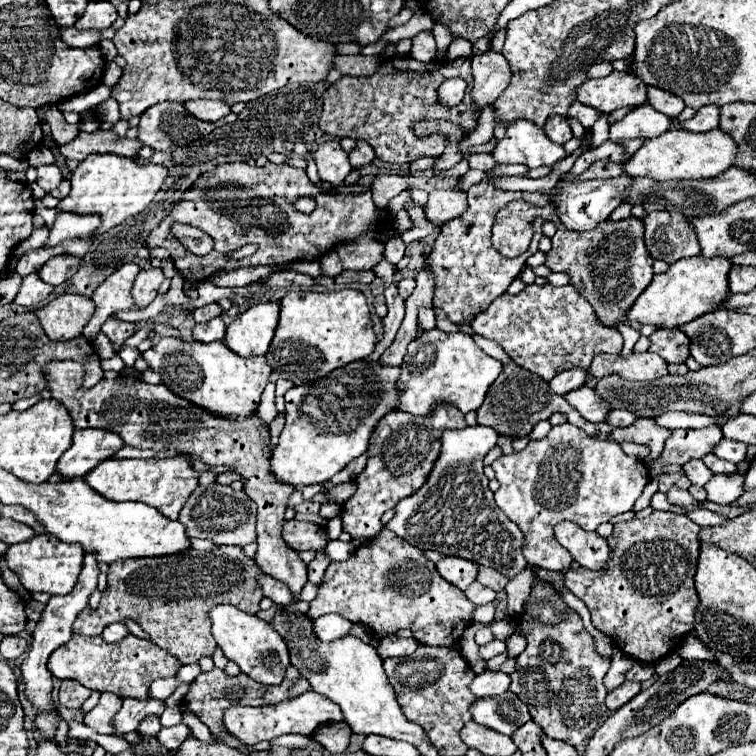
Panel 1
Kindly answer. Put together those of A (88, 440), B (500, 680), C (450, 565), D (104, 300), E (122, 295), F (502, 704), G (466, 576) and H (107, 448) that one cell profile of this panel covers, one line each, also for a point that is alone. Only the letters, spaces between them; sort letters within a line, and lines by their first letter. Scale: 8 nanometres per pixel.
A H
B
C G
D E
F

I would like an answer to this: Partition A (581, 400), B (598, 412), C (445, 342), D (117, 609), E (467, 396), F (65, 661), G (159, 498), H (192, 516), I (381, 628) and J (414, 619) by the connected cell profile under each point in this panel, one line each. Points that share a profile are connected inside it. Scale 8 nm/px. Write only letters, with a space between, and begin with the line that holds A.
A B
C E
D
F
G
H
I J

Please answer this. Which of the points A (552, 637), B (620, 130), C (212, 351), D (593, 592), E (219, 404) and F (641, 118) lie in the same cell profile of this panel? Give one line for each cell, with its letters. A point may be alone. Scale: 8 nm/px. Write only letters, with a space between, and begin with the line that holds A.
A
B F
C E
D

